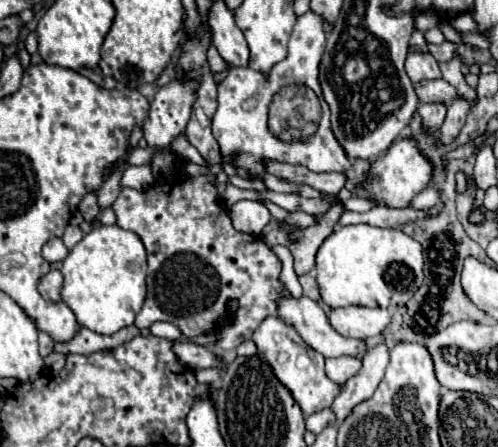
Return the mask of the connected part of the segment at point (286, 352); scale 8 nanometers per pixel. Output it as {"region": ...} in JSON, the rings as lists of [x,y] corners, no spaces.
{"region":[[[268,316],[264,322],[256,328],[252,334],[252,340],[258,348],[258,356],[262,362],[266,362],[276,378],[290,390],[298,406],[302,408],[304,416],[310,416],[314,412],[320,412],[332,404],[336,394],[340,392],[340,386],[334,384],[326,374],[324,374],[324,356],[312,350],[300,334],[296,334],[296,328],[288,326],[280,316]]]}

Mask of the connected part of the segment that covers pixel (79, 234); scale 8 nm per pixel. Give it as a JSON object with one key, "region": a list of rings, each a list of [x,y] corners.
{"region":[[[66,226],[66,230],[64,230],[64,236],[62,236],[62,240],[64,240],[64,244],[66,244],[66,248],[70,250],[70,248],[74,248],[80,240],[84,238],[84,232],[80,230],[80,226]]]}

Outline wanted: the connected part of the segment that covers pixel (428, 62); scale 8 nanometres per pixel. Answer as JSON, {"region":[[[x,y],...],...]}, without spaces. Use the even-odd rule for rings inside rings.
{"region":[[[408,52],[406,74],[410,76],[412,82],[426,82],[426,80],[440,80],[442,78],[442,72],[440,72],[434,56],[420,54],[420,52]]]}

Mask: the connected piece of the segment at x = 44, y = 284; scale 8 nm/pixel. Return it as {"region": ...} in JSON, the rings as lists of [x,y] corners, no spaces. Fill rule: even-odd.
{"region":[[[50,270],[40,282],[38,282],[38,290],[42,294],[42,298],[52,300],[52,302],[62,302],[60,298],[60,290],[62,290],[62,274],[60,270]]]}

